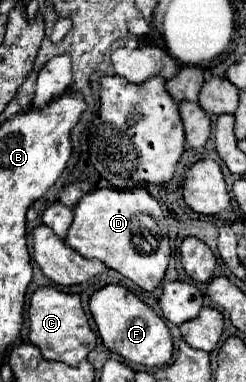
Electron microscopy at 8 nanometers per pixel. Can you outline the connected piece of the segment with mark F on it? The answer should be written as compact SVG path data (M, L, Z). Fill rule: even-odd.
M109 284L97 290L89 300L91 316L97 324L103 344L133 364L143 366L167 366L173 358L173 338L161 316L157 316L143 300L139 300L125 286Z

